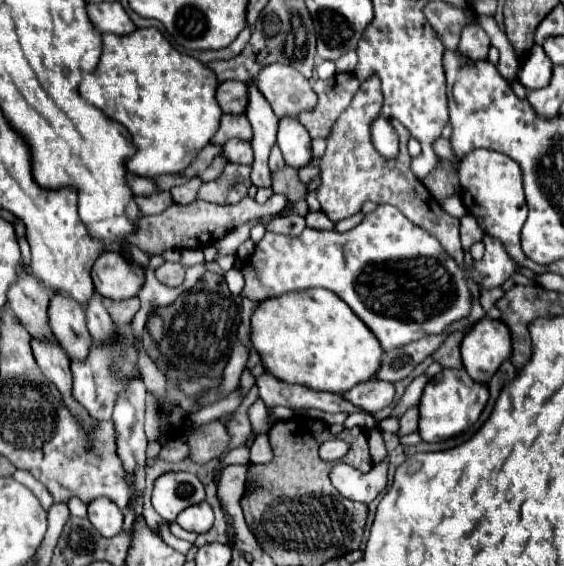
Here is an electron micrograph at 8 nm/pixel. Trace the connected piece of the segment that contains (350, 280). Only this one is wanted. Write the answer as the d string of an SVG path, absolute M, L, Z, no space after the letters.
M378 205L372 213L368 213L368 217L364 217L360 225L346 233L316 231L310 227L306 227L298 237L266 233L256 245L250 266L244 266L242 274L245 280L242 295L252 299L256 297L258 301L310 287L330 289L342 301L346 301L350 309L370 327L386 351L402 347L430 333L442 333L446 325L466 317L470 311L470 291L466 289L466 279L456 277L458 269L454 259L438 245L434 237L420 231L392 205Z

